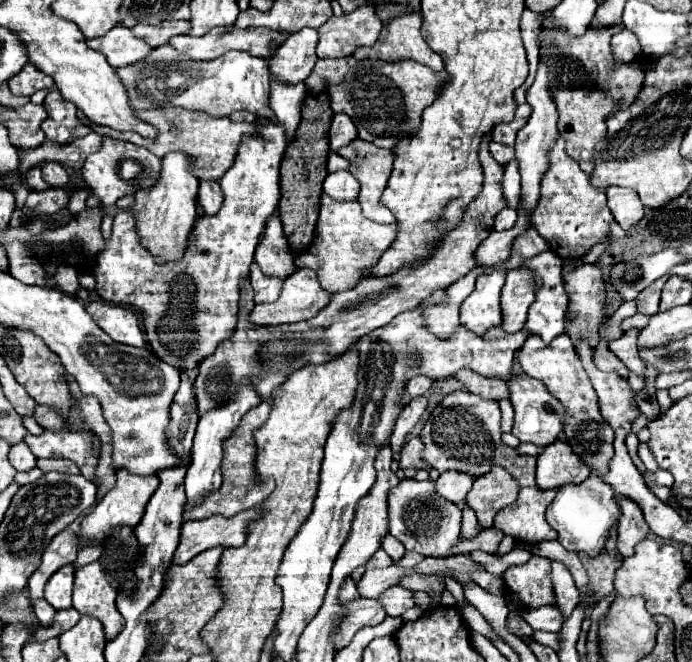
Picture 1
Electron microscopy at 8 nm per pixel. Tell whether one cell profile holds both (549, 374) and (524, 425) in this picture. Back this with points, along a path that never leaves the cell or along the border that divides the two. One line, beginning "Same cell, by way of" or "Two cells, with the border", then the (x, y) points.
Two cells, with the border (523, 374), (543, 382), (549, 389), (549, 392), (564, 406), (566, 414), (564, 417), (565, 429), (563, 439)

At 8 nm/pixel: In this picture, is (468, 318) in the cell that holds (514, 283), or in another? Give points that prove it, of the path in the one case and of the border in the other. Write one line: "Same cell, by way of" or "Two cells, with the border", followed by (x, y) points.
Two cells, with the border (501, 325), (503, 321), (503, 313), (501, 310), (500, 299), (503, 284), (505, 283), (506, 271)

